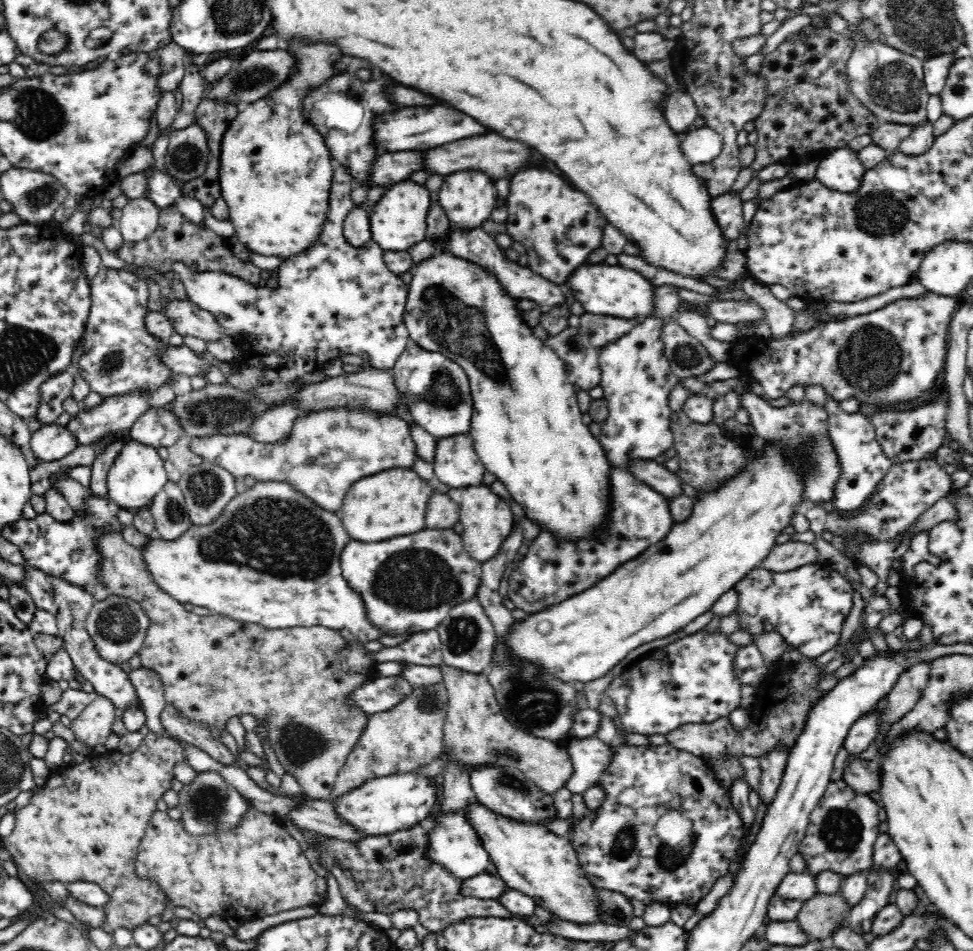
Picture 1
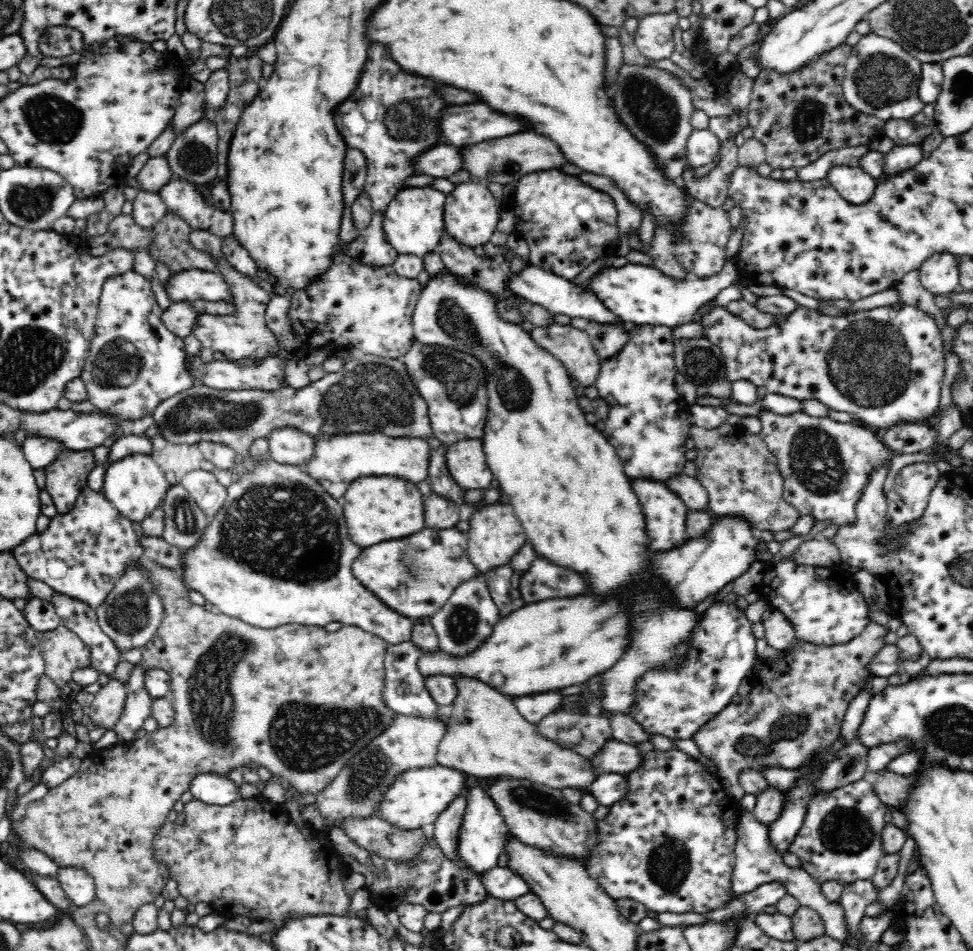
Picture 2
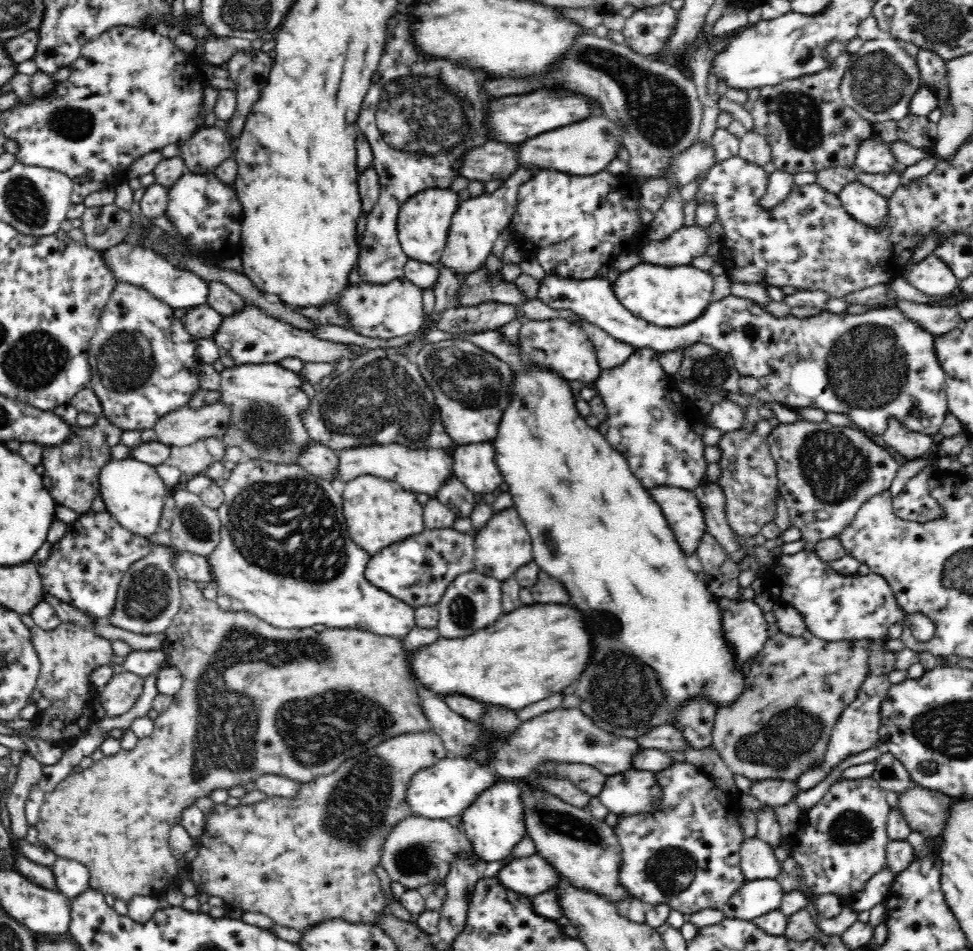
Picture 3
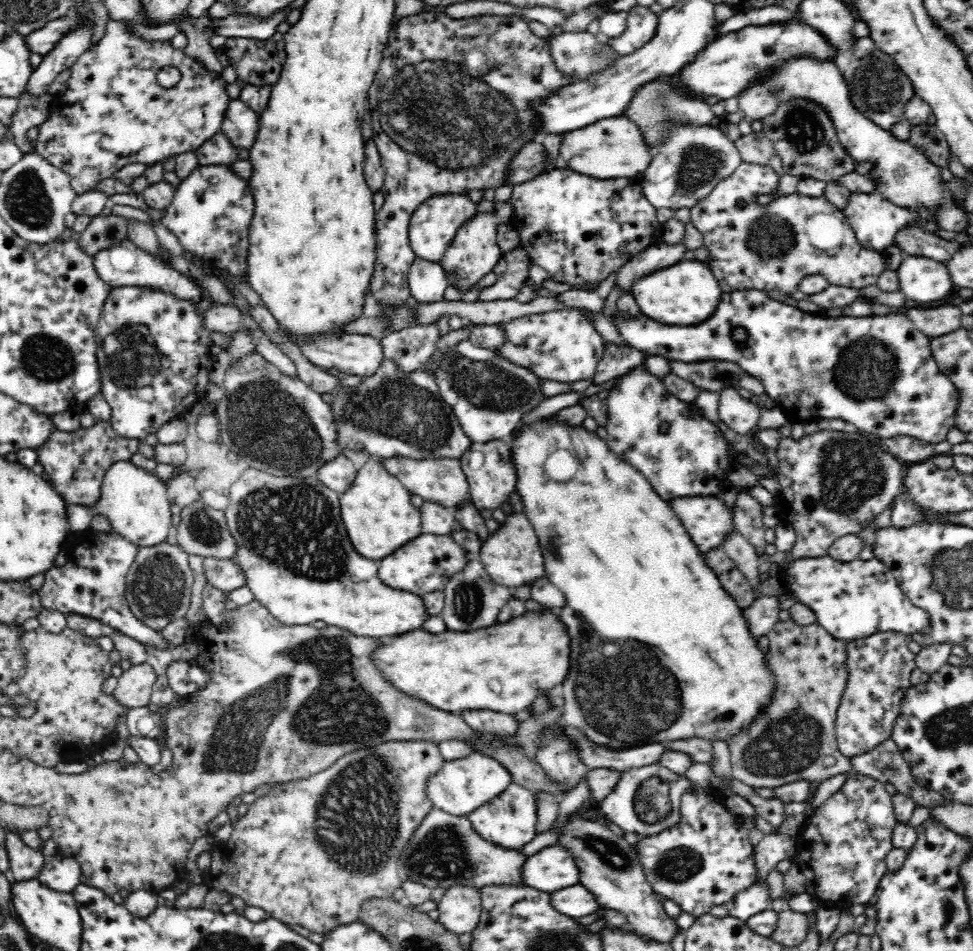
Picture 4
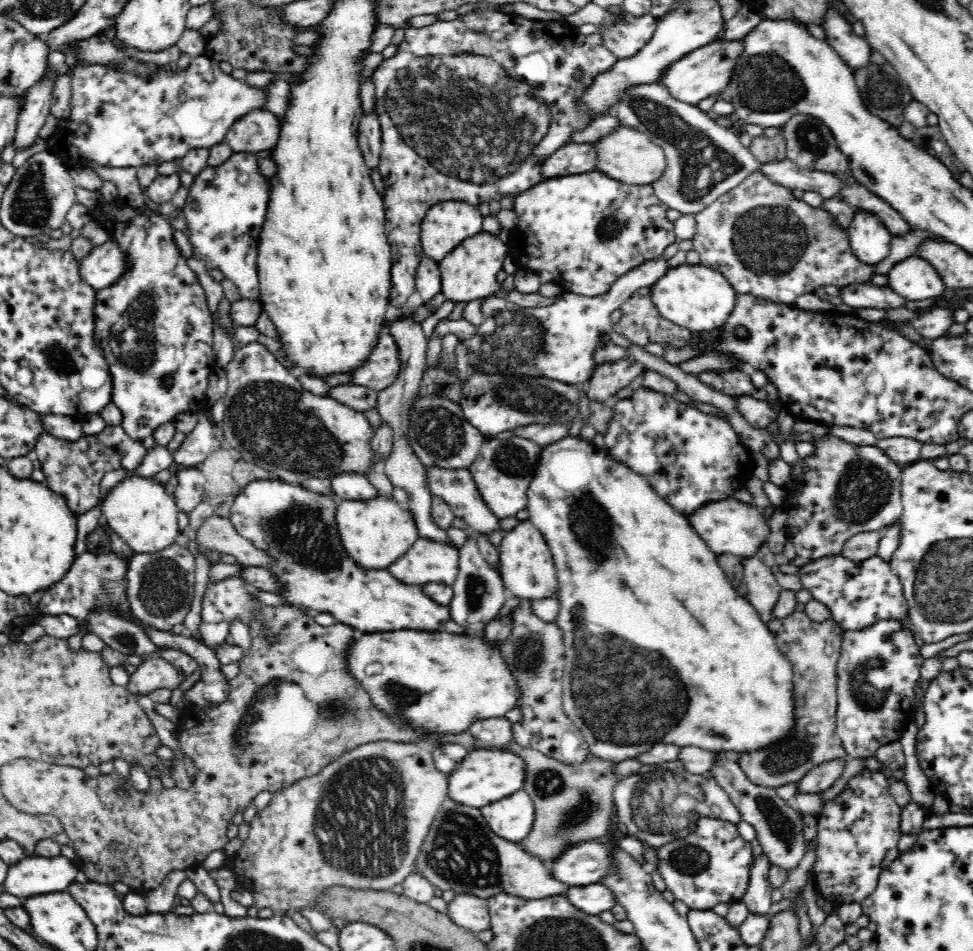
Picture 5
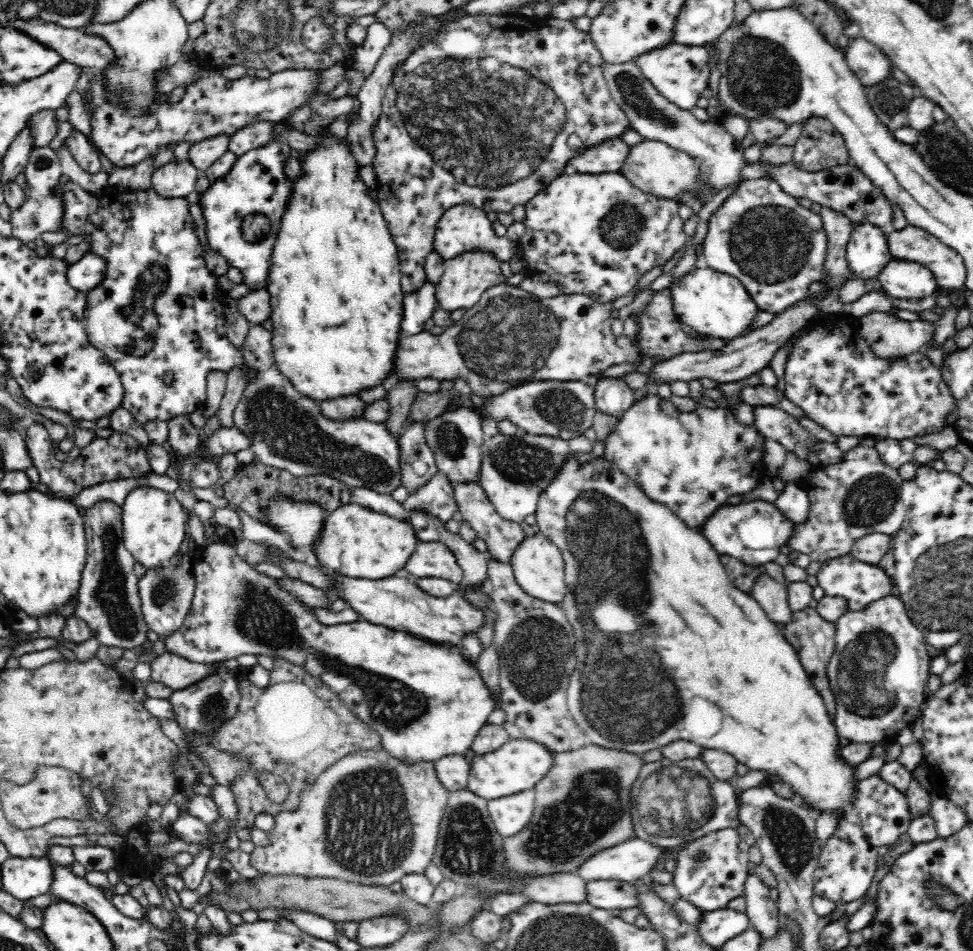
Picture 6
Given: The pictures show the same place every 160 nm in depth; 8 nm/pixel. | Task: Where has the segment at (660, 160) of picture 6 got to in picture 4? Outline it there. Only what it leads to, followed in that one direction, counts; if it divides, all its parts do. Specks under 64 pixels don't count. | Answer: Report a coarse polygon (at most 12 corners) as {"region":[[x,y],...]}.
{"region":[[622,115],[562,134],[567,169],[640,179],[656,151]]}

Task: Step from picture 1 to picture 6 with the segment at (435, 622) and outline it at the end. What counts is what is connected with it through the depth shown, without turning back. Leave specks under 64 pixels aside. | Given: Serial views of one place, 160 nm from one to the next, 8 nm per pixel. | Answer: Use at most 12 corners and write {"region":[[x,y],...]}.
{"region":[[419,542],[401,573],[456,585],[463,568],[440,542]]}

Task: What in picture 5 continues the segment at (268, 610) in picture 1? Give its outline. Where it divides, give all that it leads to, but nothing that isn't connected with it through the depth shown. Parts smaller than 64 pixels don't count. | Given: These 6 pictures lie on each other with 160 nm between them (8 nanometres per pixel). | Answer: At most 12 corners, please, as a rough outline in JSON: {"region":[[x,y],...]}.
{"region":[[262,478],[230,502],[274,592],[366,634],[439,631],[420,586],[344,550],[335,497]]}

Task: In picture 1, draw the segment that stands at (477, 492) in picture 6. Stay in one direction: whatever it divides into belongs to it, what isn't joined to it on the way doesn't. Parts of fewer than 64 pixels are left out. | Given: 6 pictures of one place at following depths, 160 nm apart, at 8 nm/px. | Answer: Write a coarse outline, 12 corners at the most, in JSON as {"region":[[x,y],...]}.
{"region":[[328,406],[280,442],[190,437],[235,478],[338,512],[352,482],[411,468],[394,412]]}

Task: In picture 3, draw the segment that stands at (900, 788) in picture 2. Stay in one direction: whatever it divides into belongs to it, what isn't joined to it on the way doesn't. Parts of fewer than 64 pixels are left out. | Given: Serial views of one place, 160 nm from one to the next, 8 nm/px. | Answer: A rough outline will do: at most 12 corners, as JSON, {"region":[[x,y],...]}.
{"region":[[913,782],[896,809],[914,832],[935,838],[950,795]]}

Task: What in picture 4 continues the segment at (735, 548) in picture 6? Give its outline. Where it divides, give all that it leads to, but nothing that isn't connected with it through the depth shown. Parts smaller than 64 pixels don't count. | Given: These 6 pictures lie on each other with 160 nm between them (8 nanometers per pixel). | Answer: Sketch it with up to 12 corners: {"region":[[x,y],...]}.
{"region":[[715,496],[668,503],[700,552],[735,530]]}

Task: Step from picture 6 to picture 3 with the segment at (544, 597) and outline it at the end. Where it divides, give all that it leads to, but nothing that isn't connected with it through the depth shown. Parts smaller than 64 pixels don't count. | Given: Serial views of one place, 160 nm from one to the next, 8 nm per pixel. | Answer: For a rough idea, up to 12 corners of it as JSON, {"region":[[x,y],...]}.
{"region":[[514,506],[473,532],[474,570],[502,582],[532,562]]}

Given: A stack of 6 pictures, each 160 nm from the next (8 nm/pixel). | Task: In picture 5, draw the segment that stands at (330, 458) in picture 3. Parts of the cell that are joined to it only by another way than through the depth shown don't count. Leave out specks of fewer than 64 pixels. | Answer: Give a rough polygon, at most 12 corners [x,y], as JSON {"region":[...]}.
{"region":[[363,473],[332,475],[336,502],[374,498],[378,490]]}

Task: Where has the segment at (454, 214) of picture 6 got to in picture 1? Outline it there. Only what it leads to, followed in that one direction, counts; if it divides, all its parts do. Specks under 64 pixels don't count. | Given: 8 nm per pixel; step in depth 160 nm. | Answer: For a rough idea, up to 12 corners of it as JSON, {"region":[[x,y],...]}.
{"region":[[402,180],[368,209],[371,244],[406,251],[427,239],[433,193]]}

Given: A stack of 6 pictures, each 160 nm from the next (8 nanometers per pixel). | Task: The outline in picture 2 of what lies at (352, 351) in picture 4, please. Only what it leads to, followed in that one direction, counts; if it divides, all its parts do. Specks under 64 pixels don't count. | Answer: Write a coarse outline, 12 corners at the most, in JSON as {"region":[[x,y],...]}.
{"region":[[194,228],[194,249],[216,255],[236,316],[199,314],[201,346],[240,358],[279,351],[266,327],[271,294],[223,256],[222,238]]}

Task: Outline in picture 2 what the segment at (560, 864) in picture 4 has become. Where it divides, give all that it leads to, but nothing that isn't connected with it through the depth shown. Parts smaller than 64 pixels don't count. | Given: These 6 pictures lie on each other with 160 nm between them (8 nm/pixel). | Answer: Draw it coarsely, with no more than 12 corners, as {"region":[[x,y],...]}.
{"region":[[492,868],[479,878],[488,896],[512,901],[530,893],[508,868]]}

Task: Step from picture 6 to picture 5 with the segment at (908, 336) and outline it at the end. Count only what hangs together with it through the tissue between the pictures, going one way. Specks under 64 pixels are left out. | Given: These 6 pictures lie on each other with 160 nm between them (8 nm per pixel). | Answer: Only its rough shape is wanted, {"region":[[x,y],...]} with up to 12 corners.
{"region":[[935,307],[910,322],[927,340],[943,338],[955,323],[953,311]]}

